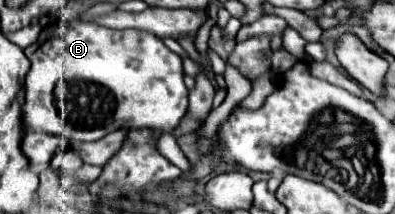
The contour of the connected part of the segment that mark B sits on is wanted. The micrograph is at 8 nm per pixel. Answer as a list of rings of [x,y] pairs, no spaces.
[[[55,21],[47,25],[37,43],[25,49],[31,69],[25,79],[23,125],[27,131],[45,131],[65,137],[71,143],[97,141],[117,129],[149,127],[173,133],[187,113],[189,91],[183,83],[183,61],[165,43],[141,29],[107,29],[85,21]]]

